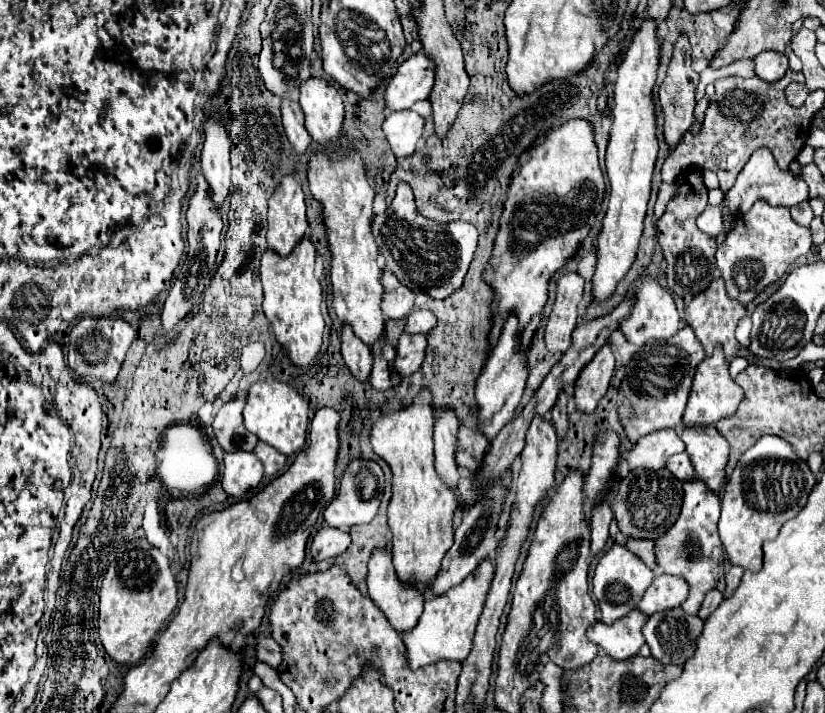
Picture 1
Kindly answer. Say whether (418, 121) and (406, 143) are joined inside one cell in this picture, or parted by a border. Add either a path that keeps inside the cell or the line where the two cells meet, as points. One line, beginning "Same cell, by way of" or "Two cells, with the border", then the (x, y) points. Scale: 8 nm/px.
Same cell, by way of (409, 132)

